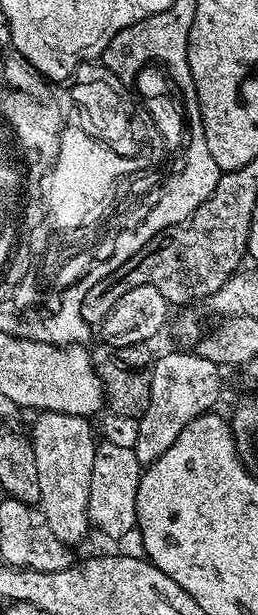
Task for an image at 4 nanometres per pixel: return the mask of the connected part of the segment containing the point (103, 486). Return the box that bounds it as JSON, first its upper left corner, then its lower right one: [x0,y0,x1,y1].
[89,441,143,541]

